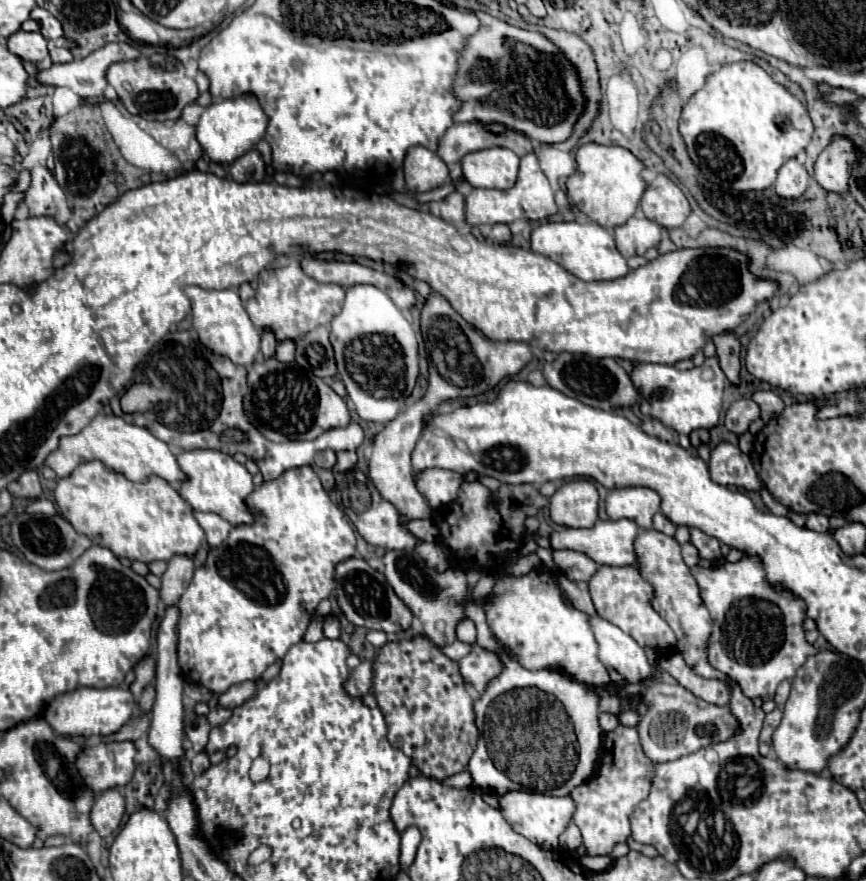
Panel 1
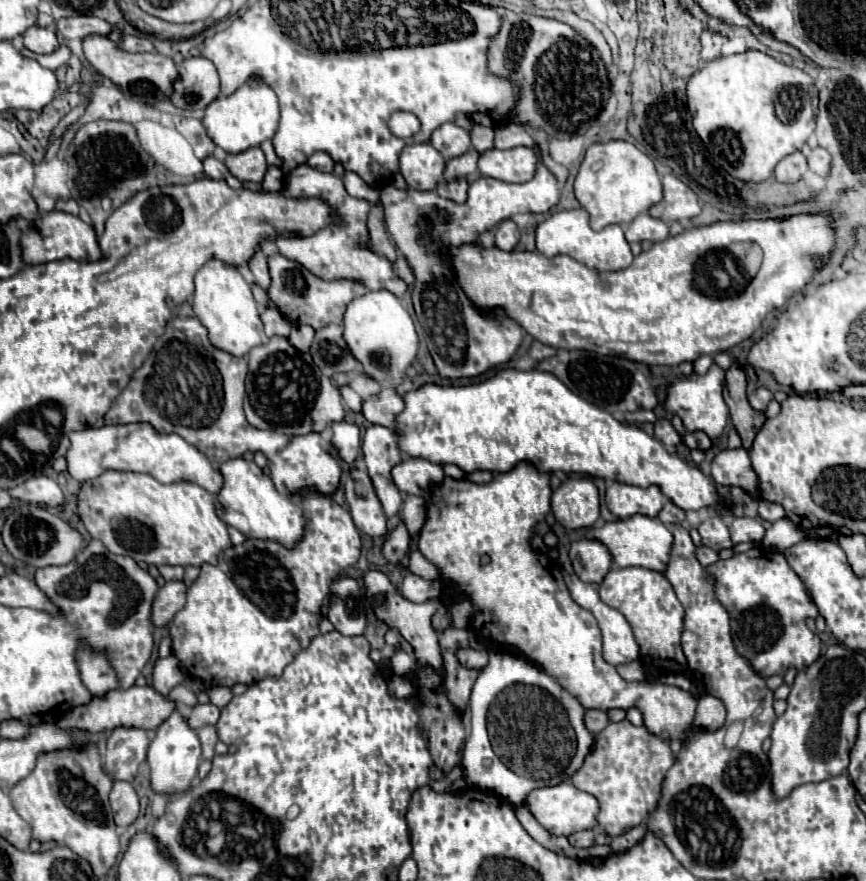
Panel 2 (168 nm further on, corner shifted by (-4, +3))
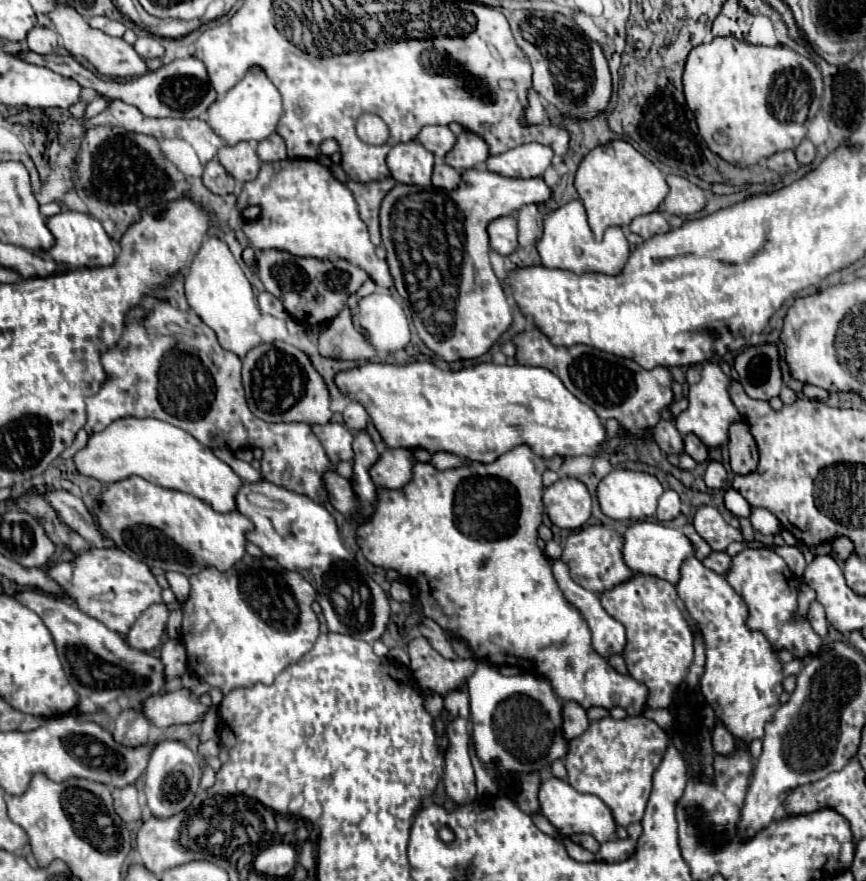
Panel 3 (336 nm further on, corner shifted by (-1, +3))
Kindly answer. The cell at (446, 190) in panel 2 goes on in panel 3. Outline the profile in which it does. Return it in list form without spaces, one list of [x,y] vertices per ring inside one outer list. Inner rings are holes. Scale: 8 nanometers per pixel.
[[[437,163],[433,169],[433,185],[439,189],[457,189],[461,175],[447,163]]]

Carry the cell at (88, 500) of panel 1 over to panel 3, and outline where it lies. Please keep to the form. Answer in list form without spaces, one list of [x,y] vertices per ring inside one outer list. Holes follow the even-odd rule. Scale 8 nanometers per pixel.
[[[141,477],[107,485],[99,501],[97,521],[103,533],[111,537],[123,553],[147,561],[149,567],[179,571],[187,577],[205,567],[215,567],[223,573],[231,569],[231,565],[239,563],[247,553],[247,533],[253,531],[251,521],[239,511],[215,513],[207,503],[189,493],[163,489]]]

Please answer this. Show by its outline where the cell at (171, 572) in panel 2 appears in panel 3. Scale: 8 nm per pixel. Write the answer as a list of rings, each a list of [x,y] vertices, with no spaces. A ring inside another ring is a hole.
[[[169,571],[165,577],[167,577],[175,597],[183,603],[189,597],[189,579],[183,573],[173,573],[173,571]]]

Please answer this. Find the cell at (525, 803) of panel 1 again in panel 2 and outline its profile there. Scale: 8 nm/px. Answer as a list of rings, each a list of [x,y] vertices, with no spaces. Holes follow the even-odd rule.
[[[564,781],[560,785],[554,785],[554,787],[544,787],[544,789],[534,789],[524,805],[530,809],[530,813],[536,817],[536,821],[552,835],[556,837],[568,837],[576,831],[582,831],[582,829],[594,829],[598,823],[596,823],[596,813],[598,813],[598,801],[590,795],[590,793],[584,793],[580,791],[578,787],[574,787],[572,783]]]

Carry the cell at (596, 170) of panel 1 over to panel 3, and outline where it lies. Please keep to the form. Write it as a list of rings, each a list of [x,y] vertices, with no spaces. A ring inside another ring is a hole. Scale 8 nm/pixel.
[[[621,139],[589,151],[589,155],[581,161],[577,169],[575,189],[587,209],[589,225],[595,237],[603,237],[605,229],[611,225],[625,227],[635,217],[657,211],[669,193],[665,175],[631,143]]]

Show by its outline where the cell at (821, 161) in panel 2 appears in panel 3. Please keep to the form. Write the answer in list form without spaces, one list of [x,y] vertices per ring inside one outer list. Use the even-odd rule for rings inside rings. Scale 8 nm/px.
[[[801,143],[801,145],[795,149],[795,155],[797,155],[797,159],[799,159],[801,165],[809,165],[809,163],[813,161],[813,157],[815,157],[815,147],[813,147],[813,145],[809,145],[809,147],[805,145],[805,147],[803,147],[803,143]]]

